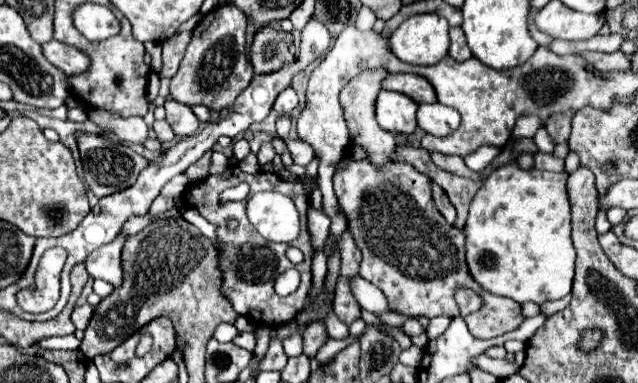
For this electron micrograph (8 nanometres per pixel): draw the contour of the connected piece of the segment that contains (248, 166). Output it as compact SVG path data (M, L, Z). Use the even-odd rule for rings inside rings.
M250 153L244 161L238 163L238 167L240 167L244 173L258 173L258 171L260 171L260 165L258 165L258 159L256 159L256 153Z

